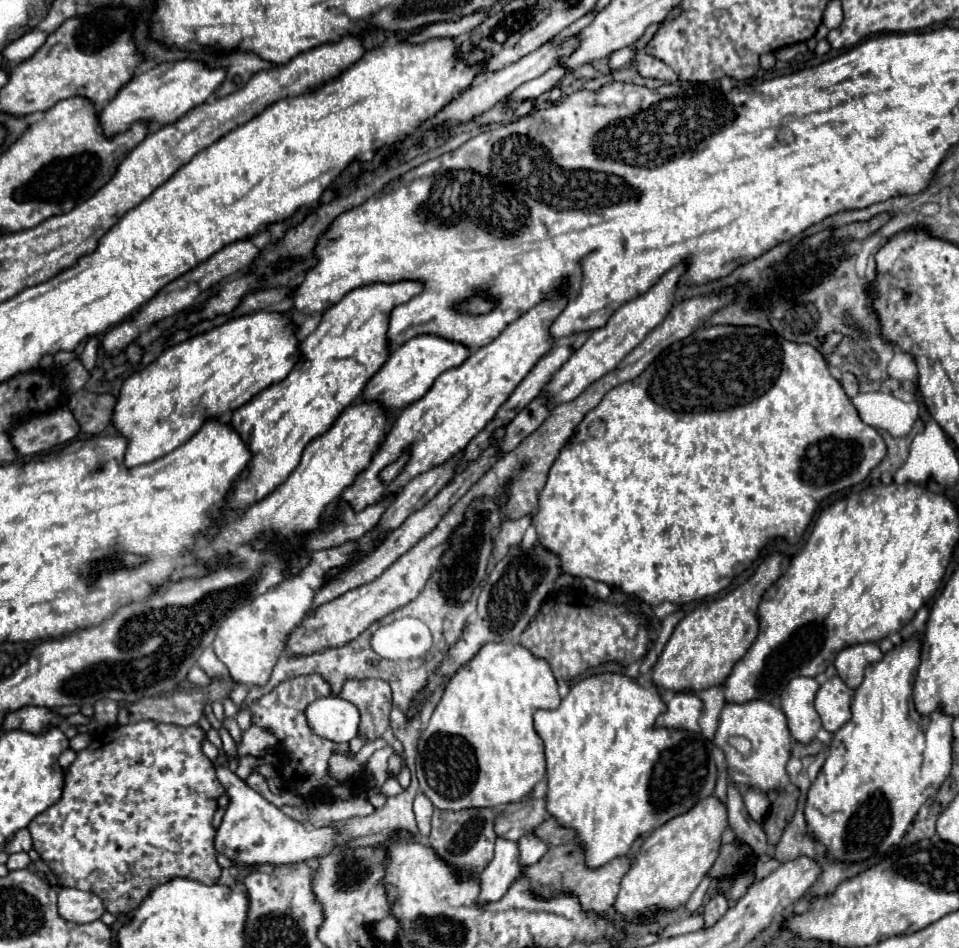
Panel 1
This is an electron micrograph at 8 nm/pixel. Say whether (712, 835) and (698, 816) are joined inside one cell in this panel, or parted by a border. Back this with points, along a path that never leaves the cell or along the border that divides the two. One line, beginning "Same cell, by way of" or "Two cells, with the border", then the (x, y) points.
Same cell, by way of (707, 825)

